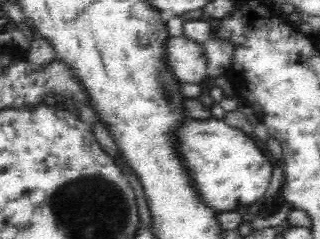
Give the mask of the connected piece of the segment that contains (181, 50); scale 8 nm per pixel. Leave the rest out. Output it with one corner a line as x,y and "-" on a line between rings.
187,37
167,39
165,61
171,74
183,83
201,83
207,75
203,45

